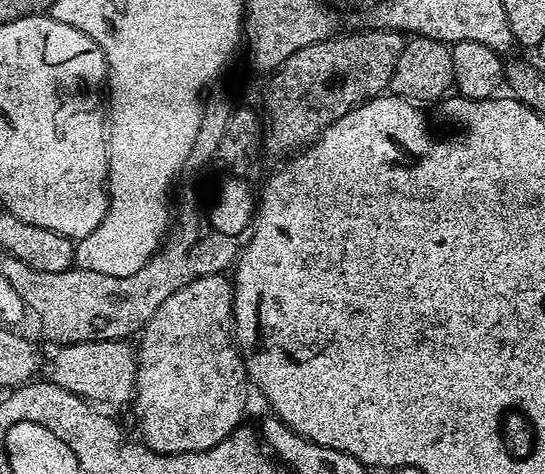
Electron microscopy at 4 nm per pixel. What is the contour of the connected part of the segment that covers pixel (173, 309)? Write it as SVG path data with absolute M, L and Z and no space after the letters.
M224 272L211 275L203 275L202 278L195 278L193 282L180 287L153 315L145 327L139 333L141 346L136 346L137 355L137 388L135 390L135 406L137 413L141 416L141 433L144 444L152 449L154 453L198 453L207 451L215 447L223 439L227 439L229 433L235 432L242 424L241 416L245 413L245 396L251 390L250 382L246 378L245 361L241 356L240 350L234 344L234 337L231 332L233 323L233 286Z

